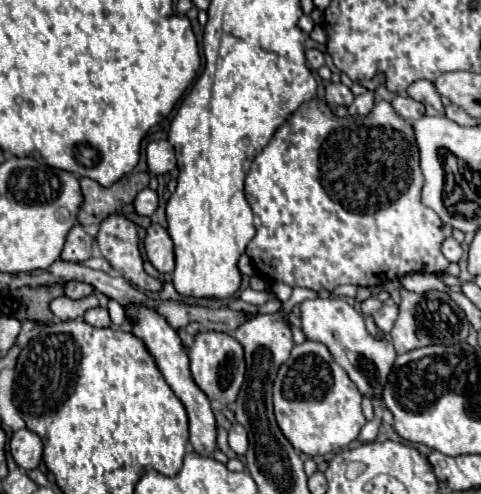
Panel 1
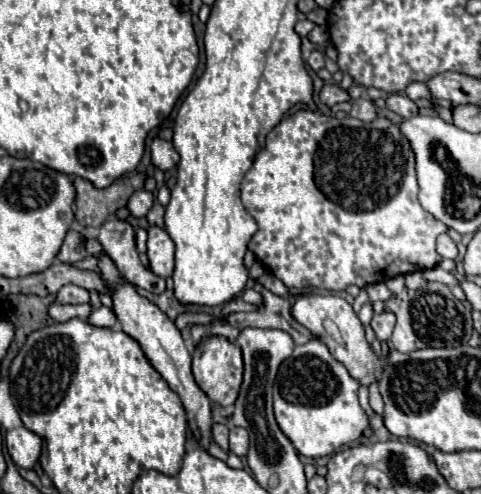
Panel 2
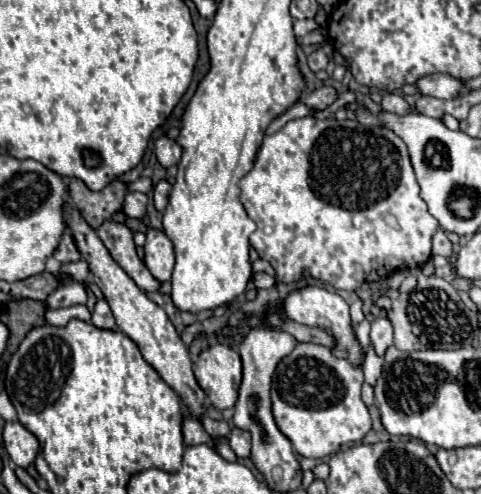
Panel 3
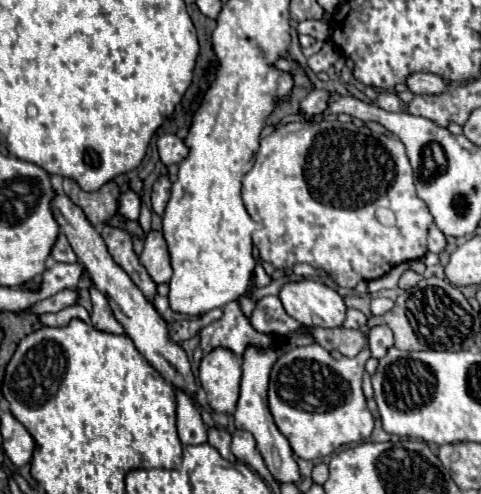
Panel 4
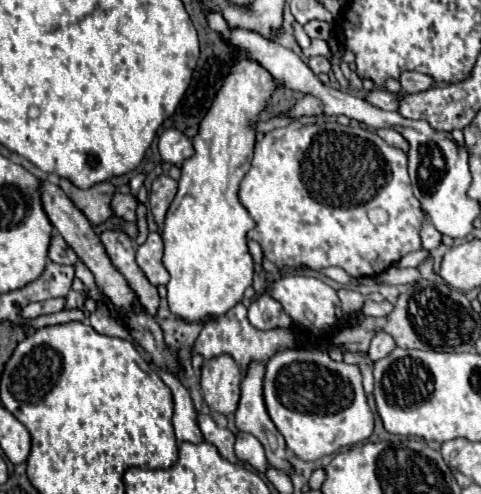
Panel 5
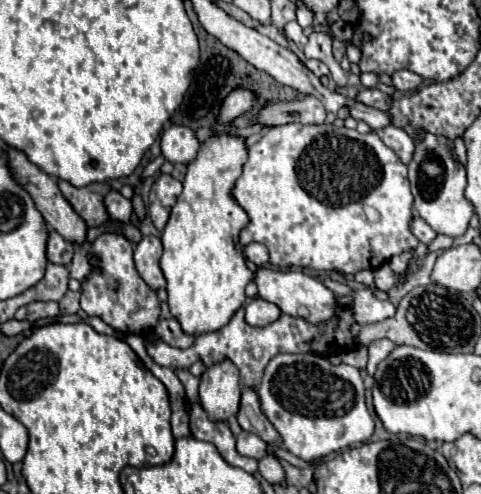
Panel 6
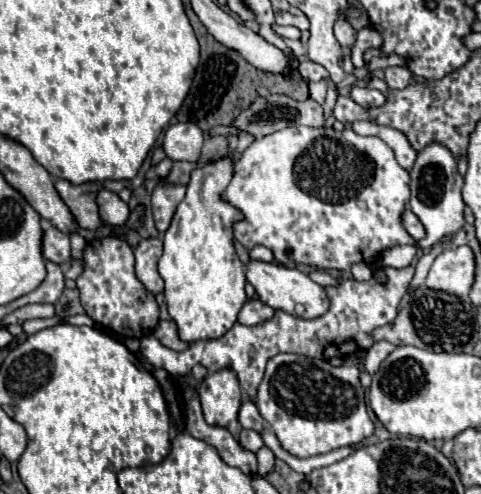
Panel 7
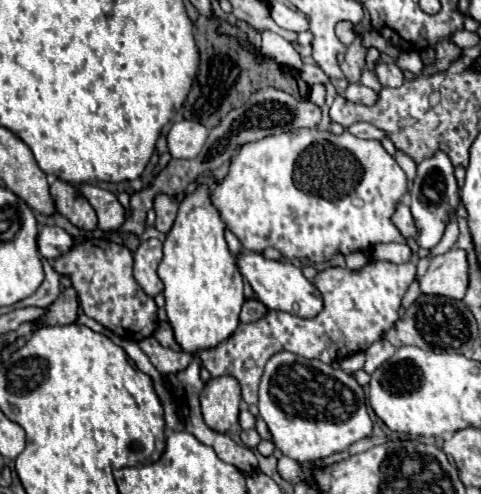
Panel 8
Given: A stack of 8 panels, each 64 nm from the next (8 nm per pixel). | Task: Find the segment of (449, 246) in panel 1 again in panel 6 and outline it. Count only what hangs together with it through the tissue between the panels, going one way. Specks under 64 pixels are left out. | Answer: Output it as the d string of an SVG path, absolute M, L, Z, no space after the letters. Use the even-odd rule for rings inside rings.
M414 212L414 222L412 222L412 232L414 236L422 242L422 244L430 244L434 238L436 238L436 232L432 232L432 228L424 222L424 218L420 214Z

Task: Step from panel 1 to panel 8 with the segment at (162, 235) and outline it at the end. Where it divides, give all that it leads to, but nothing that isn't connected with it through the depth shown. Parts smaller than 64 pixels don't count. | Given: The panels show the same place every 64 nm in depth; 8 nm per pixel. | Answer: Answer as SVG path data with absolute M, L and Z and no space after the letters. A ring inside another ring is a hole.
M158 238L144 240L134 252L134 278L148 296L156 296L164 290L162 280L156 274L162 260L162 242Z

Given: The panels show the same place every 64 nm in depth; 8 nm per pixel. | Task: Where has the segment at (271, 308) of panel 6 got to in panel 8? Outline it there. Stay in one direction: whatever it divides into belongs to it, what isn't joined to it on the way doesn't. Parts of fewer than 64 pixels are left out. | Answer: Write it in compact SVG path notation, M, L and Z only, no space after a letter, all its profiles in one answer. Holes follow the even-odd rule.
M256 298L246 299L242 306L242 314L240 314L240 322L256 322L258 318L262 318L266 314L266 306L256 300Z

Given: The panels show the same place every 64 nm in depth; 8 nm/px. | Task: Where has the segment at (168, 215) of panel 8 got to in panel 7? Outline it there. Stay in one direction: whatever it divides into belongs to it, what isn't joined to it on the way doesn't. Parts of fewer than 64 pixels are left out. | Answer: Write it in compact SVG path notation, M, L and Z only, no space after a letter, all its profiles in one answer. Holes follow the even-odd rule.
M158 182L154 192L152 192L152 216L154 216L154 224L156 224L156 230L162 234L174 212L176 212L176 206L182 202L182 190L184 186L172 186L168 182Z

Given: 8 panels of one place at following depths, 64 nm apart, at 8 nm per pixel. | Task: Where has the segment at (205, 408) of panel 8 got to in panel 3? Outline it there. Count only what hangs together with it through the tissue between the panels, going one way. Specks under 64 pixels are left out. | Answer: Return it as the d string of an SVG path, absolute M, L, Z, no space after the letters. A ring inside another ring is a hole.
M218 342L210 344L200 352L194 364L194 376L218 410L232 408L242 380L242 360L238 350Z

